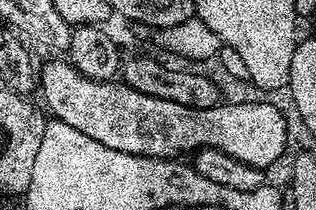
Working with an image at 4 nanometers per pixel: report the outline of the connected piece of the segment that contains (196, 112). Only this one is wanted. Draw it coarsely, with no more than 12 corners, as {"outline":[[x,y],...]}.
{"outline":[[67,59],[38,74],[46,112],[142,157],[225,151],[270,170],[271,101],[185,107]]}

